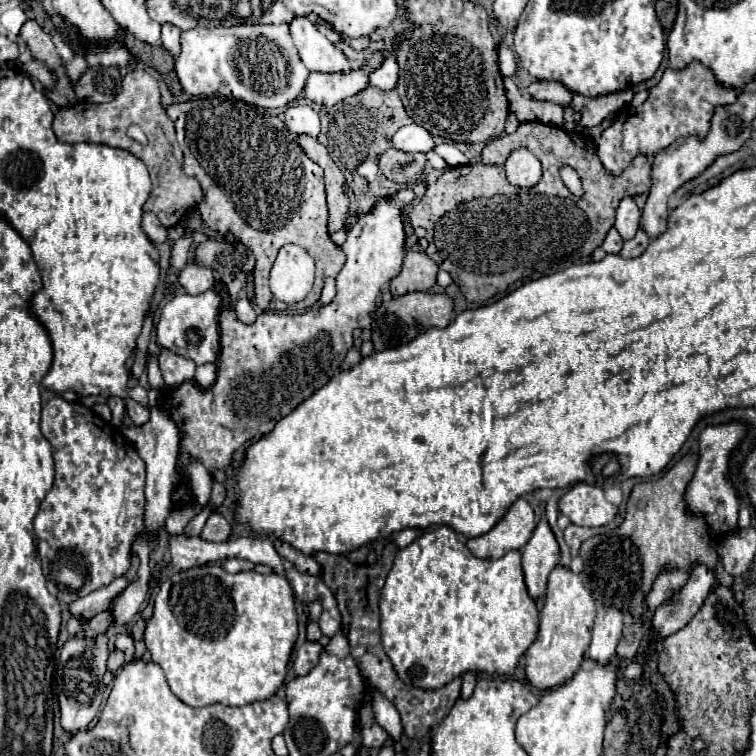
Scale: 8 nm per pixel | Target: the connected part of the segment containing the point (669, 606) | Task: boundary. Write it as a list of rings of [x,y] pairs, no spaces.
[[[698,564],[684,588],[674,594],[672,602],[664,602],[654,612],[652,626],[660,638],[676,632],[688,624],[688,620],[698,612],[702,602],[706,600],[712,584],[716,580],[716,570],[704,564]]]

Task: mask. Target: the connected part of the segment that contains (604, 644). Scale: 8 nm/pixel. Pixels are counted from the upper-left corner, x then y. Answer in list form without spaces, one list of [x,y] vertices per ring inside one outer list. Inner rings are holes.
[[[606,604],[600,606],[596,620],[594,620],[594,628],[592,628],[590,648],[586,654],[592,660],[606,664],[616,654],[622,628],[624,628],[624,612],[614,606],[606,606]]]

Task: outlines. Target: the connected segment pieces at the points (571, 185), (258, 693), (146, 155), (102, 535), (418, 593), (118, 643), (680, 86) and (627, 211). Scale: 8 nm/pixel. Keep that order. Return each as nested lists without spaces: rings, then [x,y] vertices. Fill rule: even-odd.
[[[564,166],[564,168],[560,170],[560,178],[562,178],[564,186],[566,186],[566,188],[576,196],[576,198],[582,198],[582,196],[584,196],[584,188],[582,188],[580,176],[576,174],[576,170],[574,170],[574,168]]]
[[[204,564],[204,566],[196,566],[196,568],[190,568],[190,570],[182,570],[178,574],[172,574],[168,580],[164,580],[160,584],[160,590],[156,594],[156,600],[154,600],[154,616],[146,624],[144,642],[146,642],[148,652],[152,654],[152,662],[158,664],[164,670],[166,680],[170,684],[170,690],[184,704],[188,704],[192,708],[198,708],[198,706],[208,706],[208,704],[216,704],[216,702],[226,704],[226,706],[244,706],[244,704],[250,704],[250,702],[256,702],[256,700],[270,698],[286,678],[286,666],[288,666],[288,658],[292,654],[296,636],[298,636],[298,620],[296,620],[294,596],[292,596],[292,588],[290,588],[286,578],[282,578],[274,572],[264,576],[264,574],[258,574],[254,570],[228,574],[228,572],[222,570],[220,564]]]
[[[132,70],[122,80],[122,94],[118,94],[108,104],[90,104],[78,102],[70,108],[62,108],[54,116],[54,134],[60,142],[66,144],[106,144],[112,148],[122,148],[140,158],[152,178],[152,194],[144,204],[144,212],[154,212],[160,222],[170,228],[178,224],[178,220],[186,214],[188,208],[202,202],[202,188],[196,178],[190,178],[182,172],[182,150],[176,142],[176,132],[172,120],[166,116],[164,106],[160,102],[158,81],[142,70]],[[128,126],[140,126],[148,138],[148,144],[142,146],[132,140],[126,130]]]
[[[60,396],[48,400],[42,408],[42,434],[54,448],[56,476],[34,520],[38,554],[44,574],[50,574],[50,562],[62,548],[74,548],[84,556],[88,576],[82,590],[62,594],[58,582],[48,582],[48,590],[60,602],[74,602],[128,572],[128,556],[136,536],[146,534],[144,526],[144,462],[124,434],[102,420],[80,402],[66,402]]]
[[[450,526],[428,528],[410,546],[406,546],[404,550],[398,550],[396,556],[394,556],[394,566],[386,576],[386,584],[380,590],[380,630],[382,630],[384,652],[388,654],[394,670],[400,676],[400,680],[404,680],[410,686],[424,688],[424,690],[442,688],[444,684],[452,682],[456,676],[462,676],[468,670],[478,670],[478,672],[488,672],[488,674],[510,674],[516,668],[520,656],[534,642],[536,632],[538,632],[538,620],[540,620],[540,616],[538,616],[536,604],[534,604],[534,600],[530,600],[530,596],[526,592],[524,574],[522,574],[522,566],[520,566],[520,552],[512,550],[498,560],[480,560],[480,558],[472,556],[472,552],[466,548],[464,540]]]
[[[118,634],[115,640],[115,646],[117,649],[124,652],[124,654],[128,657],[128,662],[133,660],[135,646],[134,641],[130,635],[127,634]]]
[[[692,62],[684,70],[666,70],[662,80],[650,90],[648,100],[634,108],[628,118],[622,122],[622,112],[616,122],[602,132],[598,144],[598,156],[606,170],[612,174],[622,172],[638,154],[654,156],[662,148],[670,146],[684,136],[706,136],[710,128],[710,118],[716,104],[732,104],[738,96],[738,90],[722,88],[714,80],[710,68]]]
[[[624,198],[616,210],[616,230],[620,232],[622,240],[632,240],[640,224],[640,210],[632,198]]]

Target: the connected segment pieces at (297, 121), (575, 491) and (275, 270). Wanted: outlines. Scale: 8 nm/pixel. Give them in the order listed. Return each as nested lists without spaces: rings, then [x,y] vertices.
[[[294,104],[288,106],[284,112],[286,128],[294,134],[308,134],[316,138],[320,134],[320,116],[318,112],[308,104]]]
[[[578,482],[558,502],[560,514],[568,516],[576,526],[604,526],[614,520],[618,508],[604,498],[604,490]]]
[[[296,244],[282,246],[278,252],[278,258],[270,272],[270,290],[276,300],[282,300],[286,304],[294,304],[296,300],[304,300],[312,288],[314,282],[314,260],[308,256],[308,252]]]

